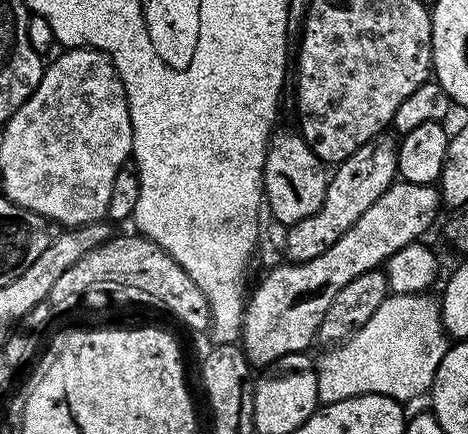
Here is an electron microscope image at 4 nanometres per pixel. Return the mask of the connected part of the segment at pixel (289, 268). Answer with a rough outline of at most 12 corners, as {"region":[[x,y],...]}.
{"region":[[397,179],[326,254],[270,269],[239,343],[307,353],[346,282],[426,237],[436,184]]}

